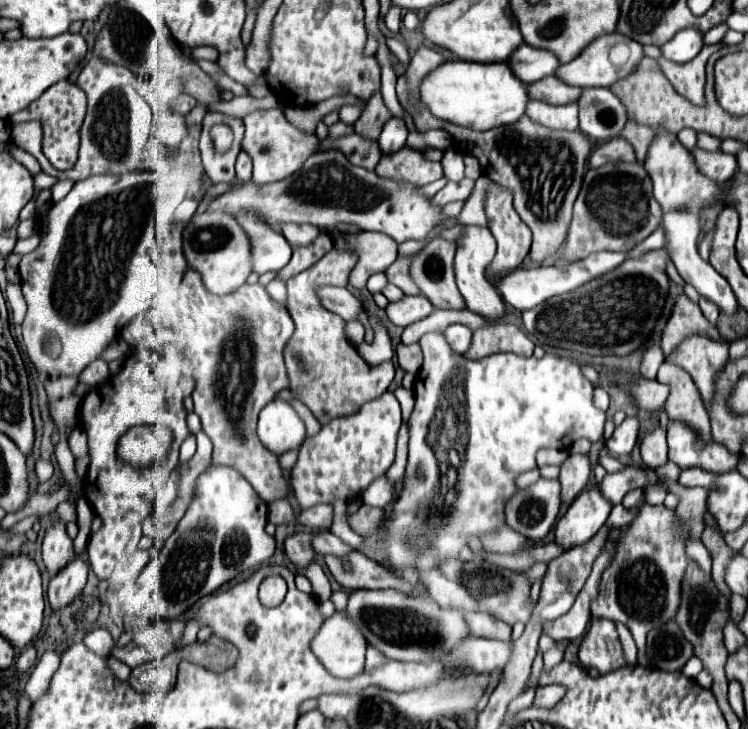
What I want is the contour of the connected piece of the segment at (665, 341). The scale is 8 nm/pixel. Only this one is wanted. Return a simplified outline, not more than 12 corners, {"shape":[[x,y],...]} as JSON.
{"shape":[[678,295],[662,331],[664,355],[688,335],[720,339],[686,295]]}

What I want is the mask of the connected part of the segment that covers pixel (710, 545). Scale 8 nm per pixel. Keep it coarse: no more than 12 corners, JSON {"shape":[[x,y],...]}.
{"shape":[[712,527],[704,529],[702,543],[710,551],[712,579],[730,595],[722,575],[732,549]]}

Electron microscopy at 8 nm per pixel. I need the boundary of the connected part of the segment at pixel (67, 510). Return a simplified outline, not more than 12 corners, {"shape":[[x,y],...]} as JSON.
{"shape":[[60,503],[56,513],[64,523],[76,521],[76,505]]}

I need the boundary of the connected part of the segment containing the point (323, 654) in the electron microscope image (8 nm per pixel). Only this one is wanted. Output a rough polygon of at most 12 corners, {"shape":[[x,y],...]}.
{"shape":[[336,611],[312,651],[334,677],[364,669],[366,637]]}

